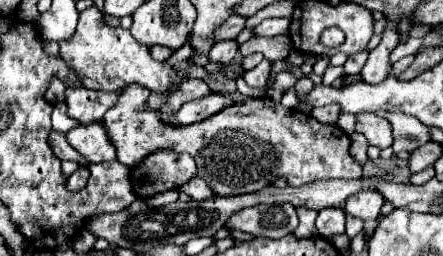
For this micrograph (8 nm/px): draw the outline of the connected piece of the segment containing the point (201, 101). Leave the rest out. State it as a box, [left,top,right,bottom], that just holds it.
[173,92,233,126]

